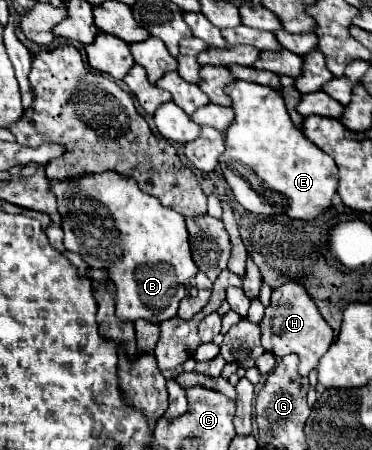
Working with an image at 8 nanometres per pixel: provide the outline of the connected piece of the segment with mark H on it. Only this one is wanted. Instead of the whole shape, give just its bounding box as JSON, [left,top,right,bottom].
[262,282,334,376]

